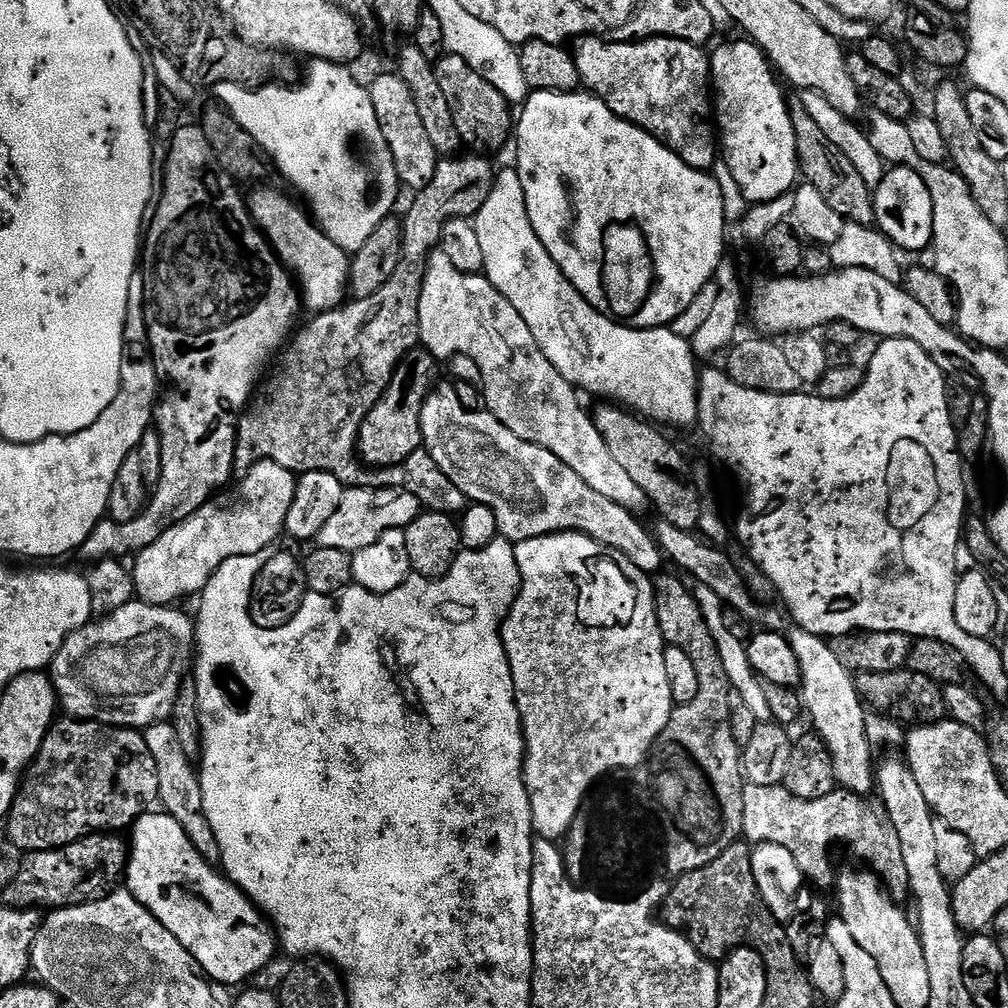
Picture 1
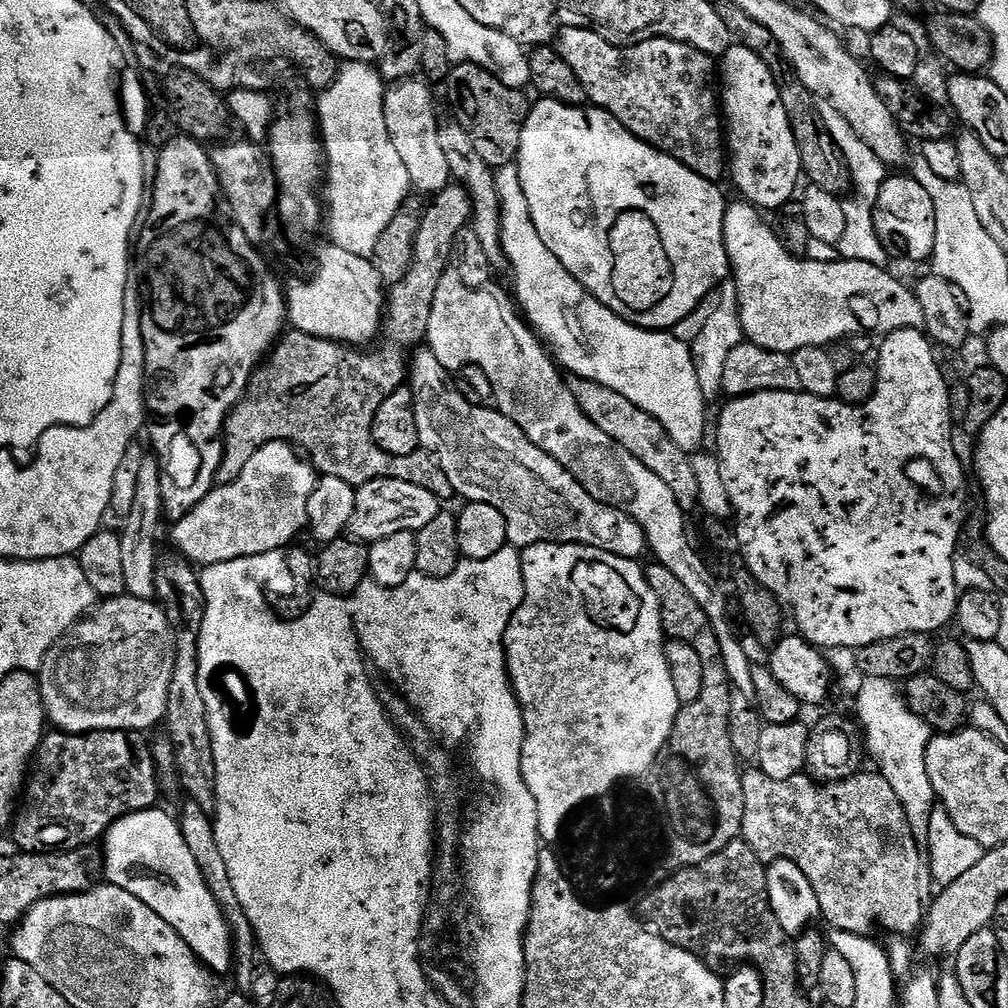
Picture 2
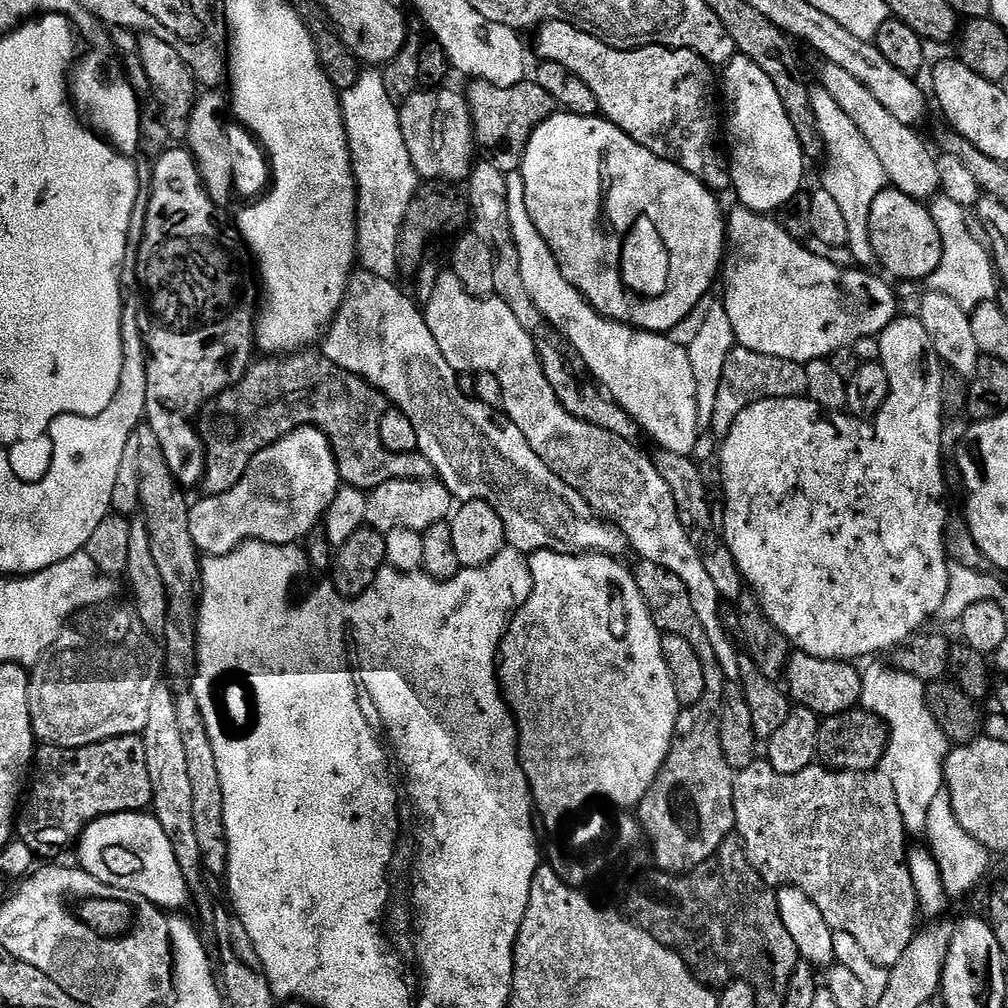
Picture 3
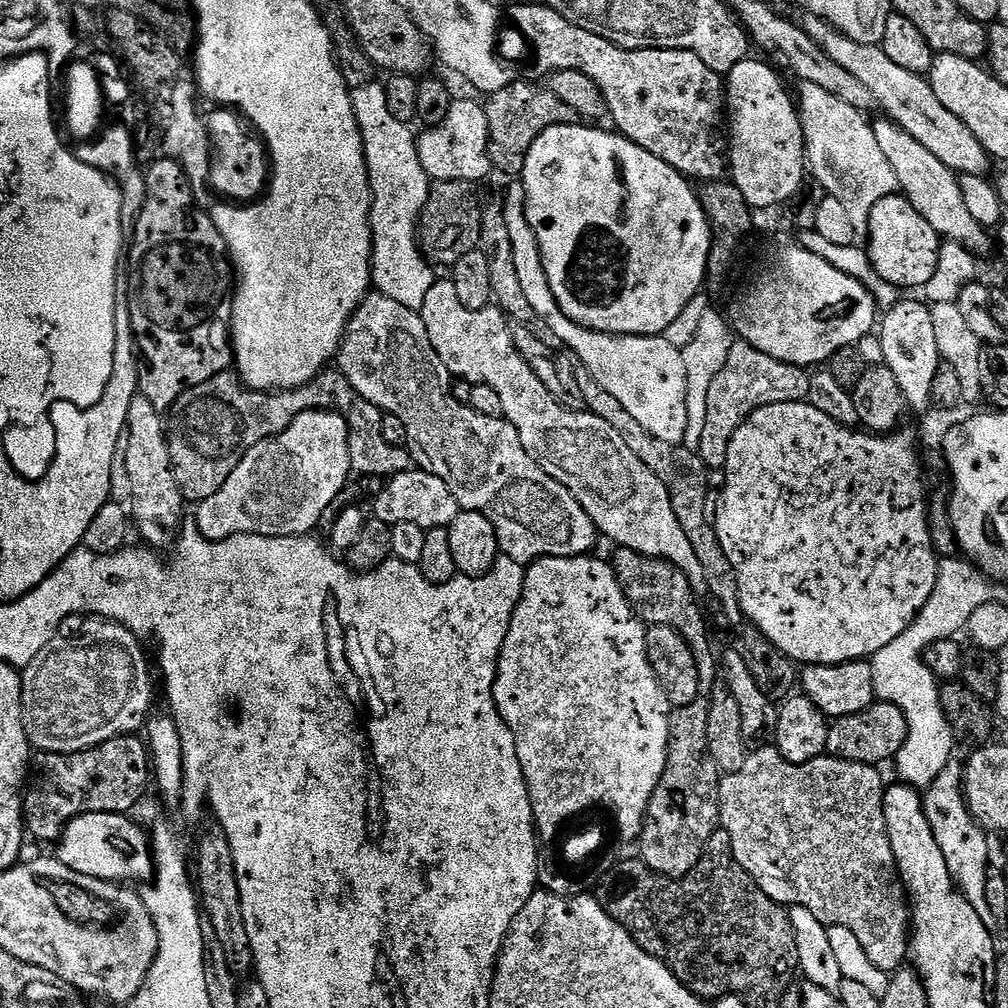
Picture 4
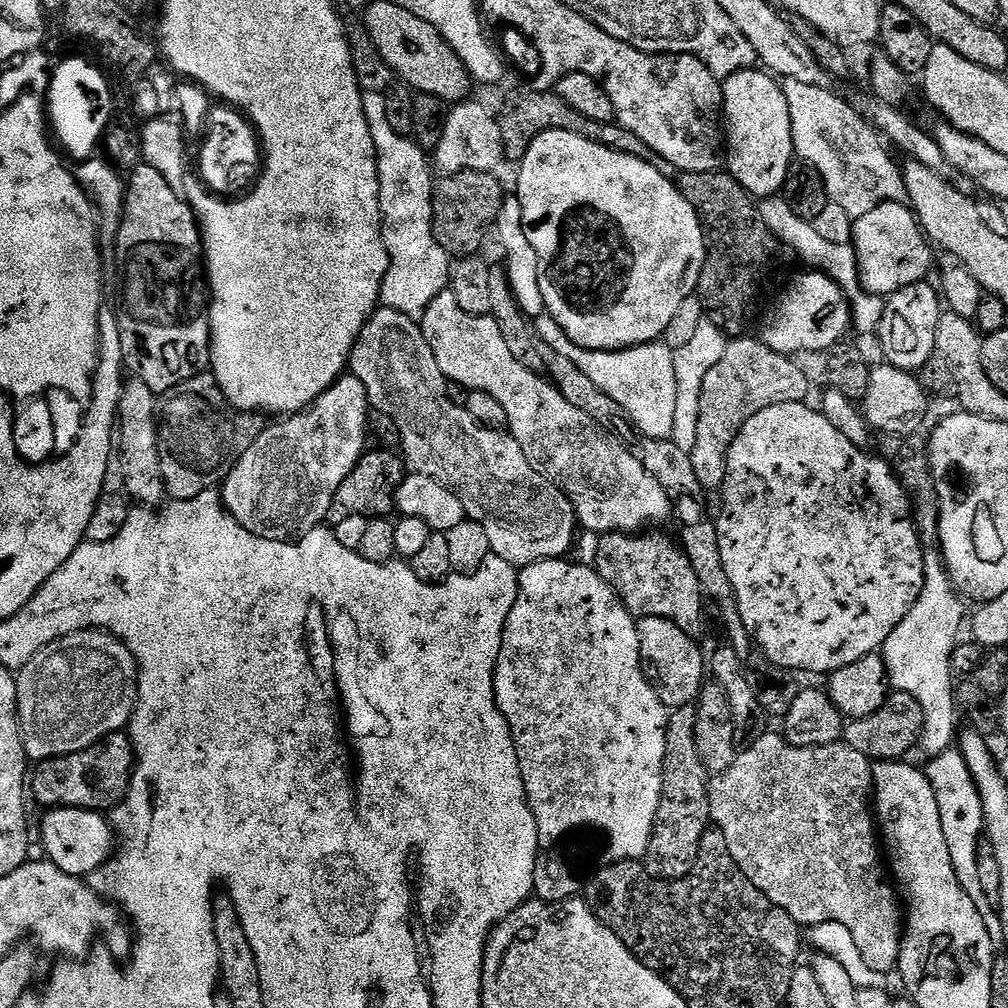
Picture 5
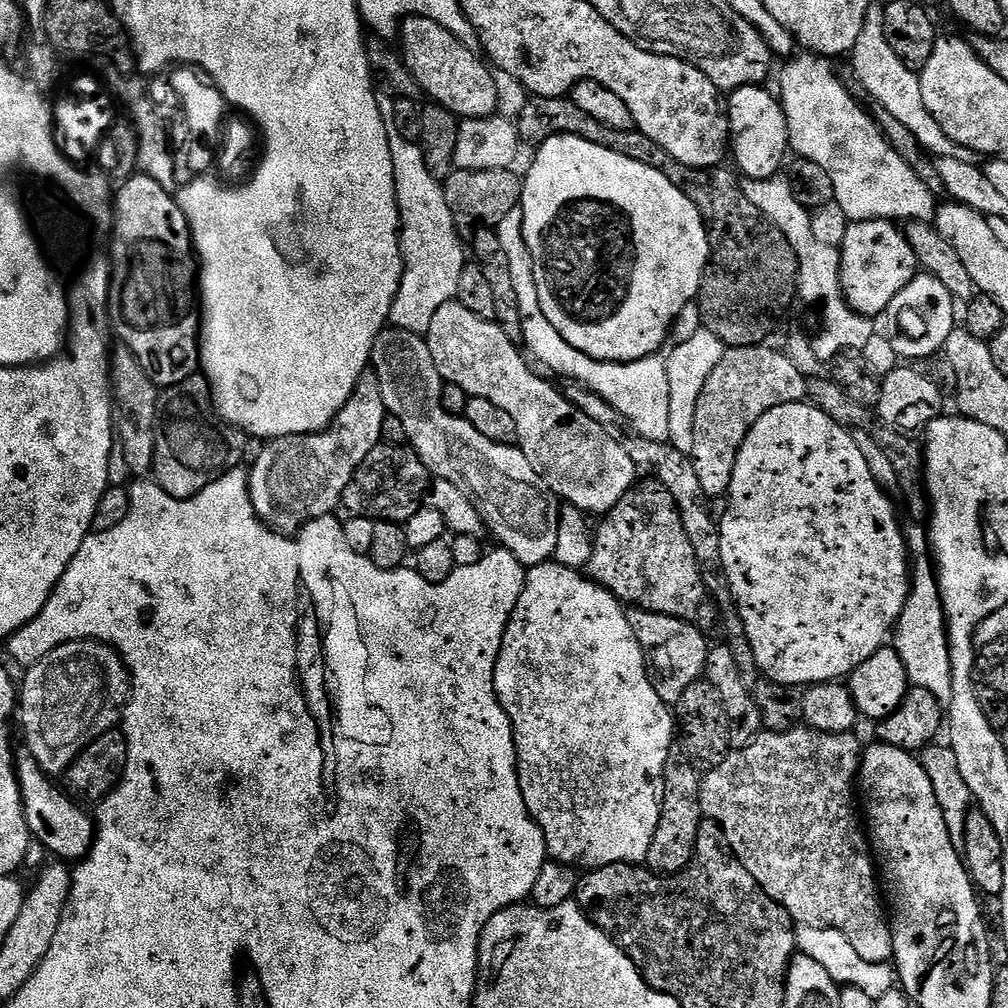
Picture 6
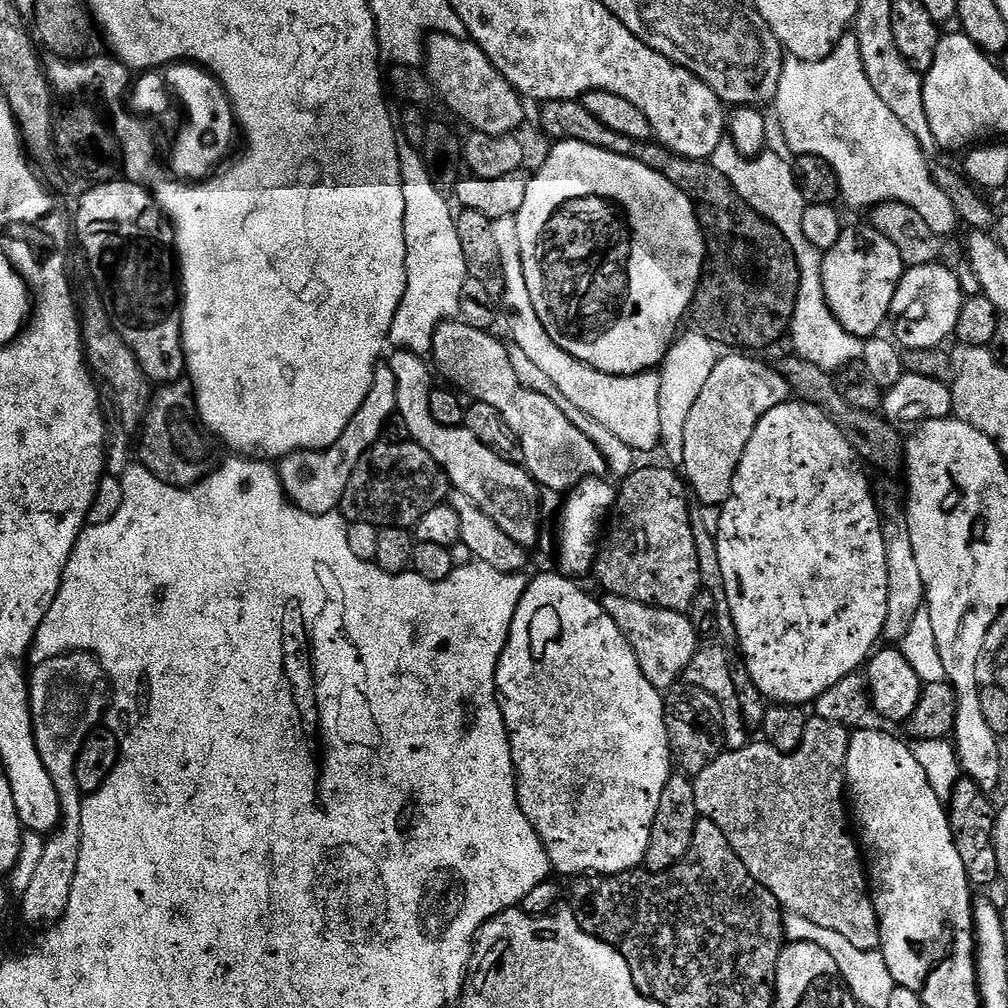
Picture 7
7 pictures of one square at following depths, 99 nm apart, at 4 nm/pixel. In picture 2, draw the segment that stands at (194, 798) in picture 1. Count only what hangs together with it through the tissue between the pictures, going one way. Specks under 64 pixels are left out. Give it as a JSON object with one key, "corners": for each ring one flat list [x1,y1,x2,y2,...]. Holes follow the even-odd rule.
{"corners":[[188,802,178,812,178,823,182,830,182,838,186,838,186,846,190,854,194,854,194,862,198,862,198,870,202,870,202,878,206,878,206,886,210,886,210,894,214,894,214,902,222,910,232,932,232,950,234,953,234,977,241,984,241,989,248,987,256,980,256,956,258,945,256,935,250,926,250,918,246,918,246,910,242,910,242,902,238,902,238,894,234,894,234,882,230,882,230,870,222,859,222,850,218,850,218,838,213,817,202,810,202,806]]}

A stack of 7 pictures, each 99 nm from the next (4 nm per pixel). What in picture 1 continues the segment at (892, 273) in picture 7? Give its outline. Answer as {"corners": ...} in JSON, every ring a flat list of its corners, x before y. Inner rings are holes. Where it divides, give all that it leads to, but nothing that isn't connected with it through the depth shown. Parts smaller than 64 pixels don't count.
{"corners":[[892,166,885,171,882,182,874,190,876,223,879,231,891,240,901,253,920,252,933,243,934,202,926,183,912,168]]}

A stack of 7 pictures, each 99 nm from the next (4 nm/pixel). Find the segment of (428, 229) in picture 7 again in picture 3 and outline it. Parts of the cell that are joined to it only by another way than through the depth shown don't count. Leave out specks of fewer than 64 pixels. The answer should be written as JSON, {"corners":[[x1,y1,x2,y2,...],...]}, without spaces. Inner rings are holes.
{"corners":[[361,71,354,86,343,89,340,110,344,113,344,130,358,193,358,264,363,271,391,280,397,275,396,267,400,264,404,220,421,191,422,181,414,170,414,162,410,162,410,150,406,150,406,140,402,138,400,109,386,91,383,71]]}

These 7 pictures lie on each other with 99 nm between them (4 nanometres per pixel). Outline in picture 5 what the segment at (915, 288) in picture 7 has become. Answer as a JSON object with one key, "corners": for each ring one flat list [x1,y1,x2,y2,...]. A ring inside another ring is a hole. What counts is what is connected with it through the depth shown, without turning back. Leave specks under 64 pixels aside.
{"corners":[[921,282,887,297,878,335,885,361,903,372,915,373,936,352,936,328,942,315,942,296,933,285,932,288,928,282]]}

